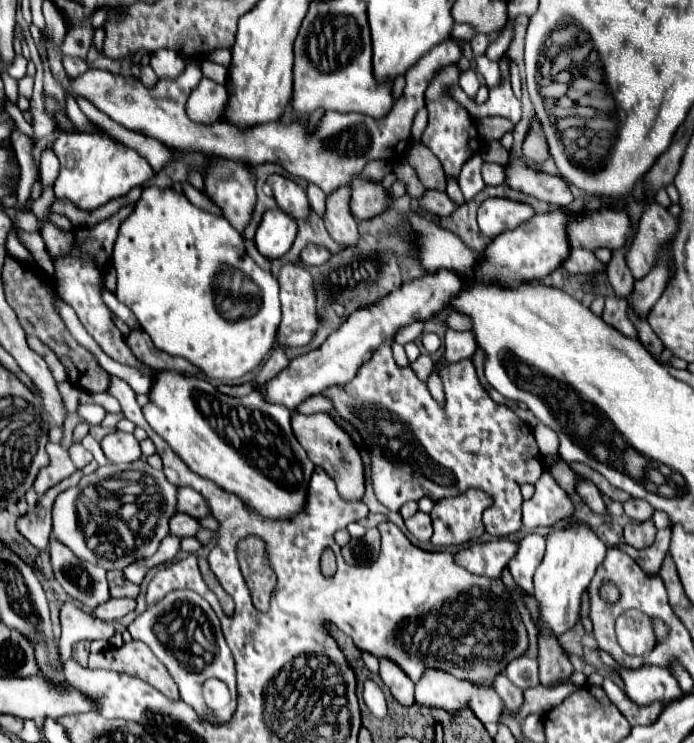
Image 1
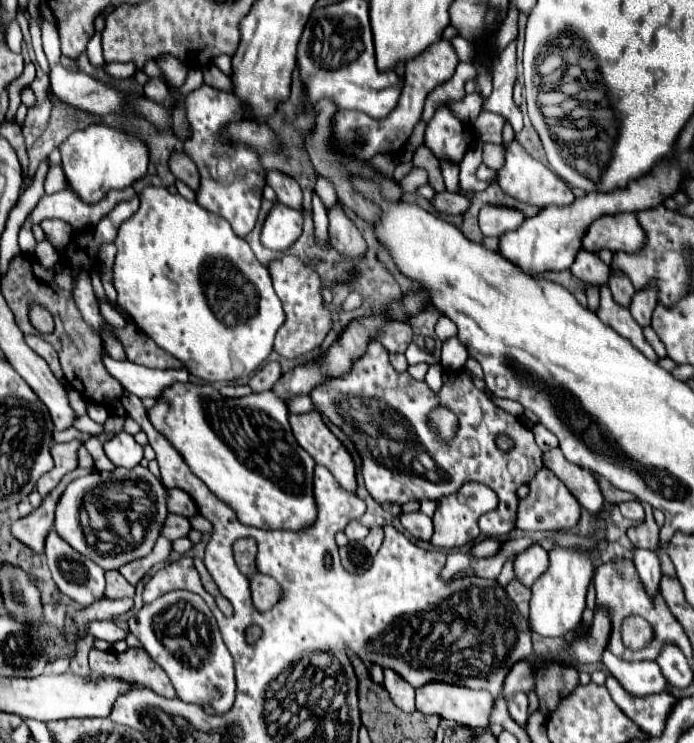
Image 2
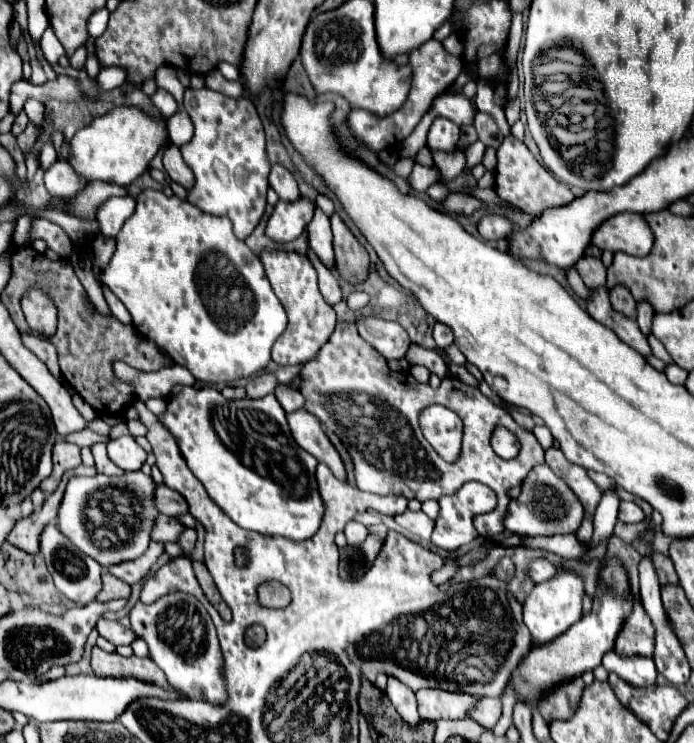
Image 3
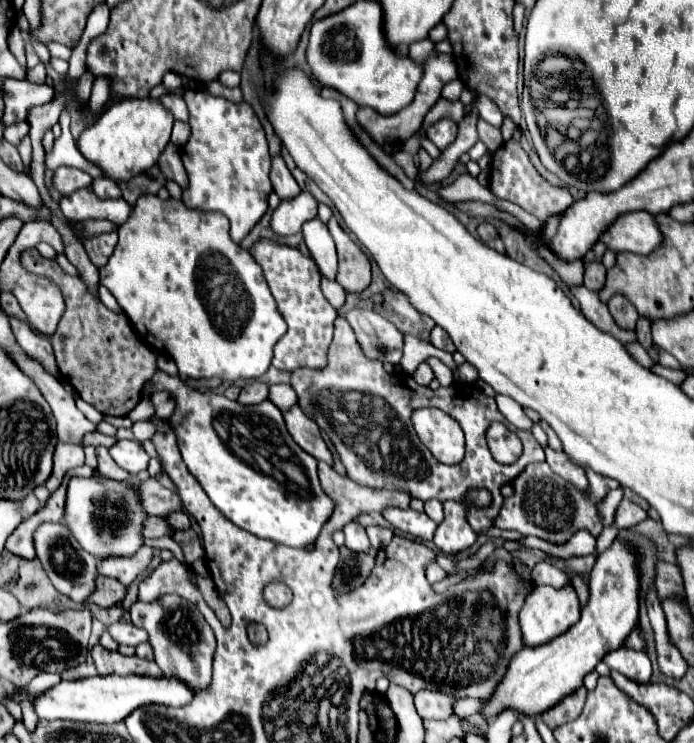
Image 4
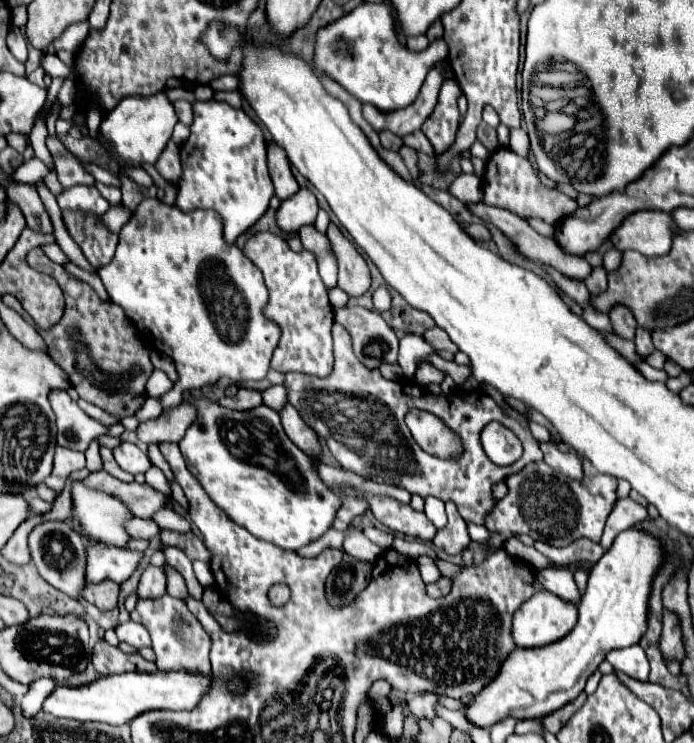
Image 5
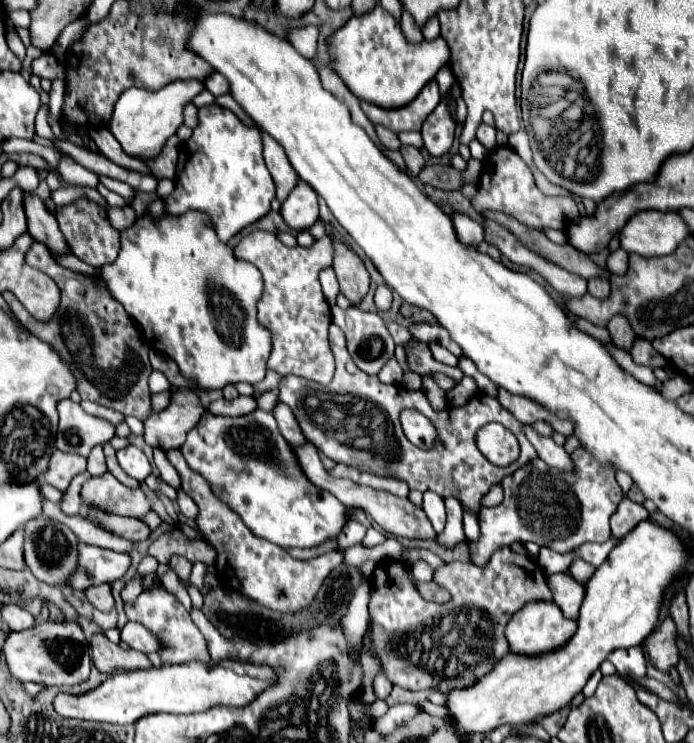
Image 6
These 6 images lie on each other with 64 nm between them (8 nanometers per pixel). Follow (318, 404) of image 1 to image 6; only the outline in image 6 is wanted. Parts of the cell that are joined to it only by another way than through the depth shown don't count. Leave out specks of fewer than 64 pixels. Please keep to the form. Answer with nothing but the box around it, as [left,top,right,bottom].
[258,390,280,410]

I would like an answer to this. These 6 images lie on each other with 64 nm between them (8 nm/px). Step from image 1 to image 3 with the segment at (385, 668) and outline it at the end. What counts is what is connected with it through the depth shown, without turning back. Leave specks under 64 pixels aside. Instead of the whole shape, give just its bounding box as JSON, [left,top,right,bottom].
[386,676,420,726]

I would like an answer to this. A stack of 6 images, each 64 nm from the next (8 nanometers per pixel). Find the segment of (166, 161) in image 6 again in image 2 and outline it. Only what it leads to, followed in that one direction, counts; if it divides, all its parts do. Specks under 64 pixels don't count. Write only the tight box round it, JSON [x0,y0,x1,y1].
[170,152,200,190]

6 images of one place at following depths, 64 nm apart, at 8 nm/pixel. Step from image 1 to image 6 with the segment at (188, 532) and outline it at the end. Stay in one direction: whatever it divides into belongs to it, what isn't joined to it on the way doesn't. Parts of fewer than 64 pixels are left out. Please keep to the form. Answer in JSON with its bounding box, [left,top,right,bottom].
[108,516,150,540]

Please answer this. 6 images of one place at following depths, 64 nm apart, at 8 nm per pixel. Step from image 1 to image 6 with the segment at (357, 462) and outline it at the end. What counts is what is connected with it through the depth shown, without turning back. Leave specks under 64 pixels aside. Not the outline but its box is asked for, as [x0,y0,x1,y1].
[272,402,308,446]

